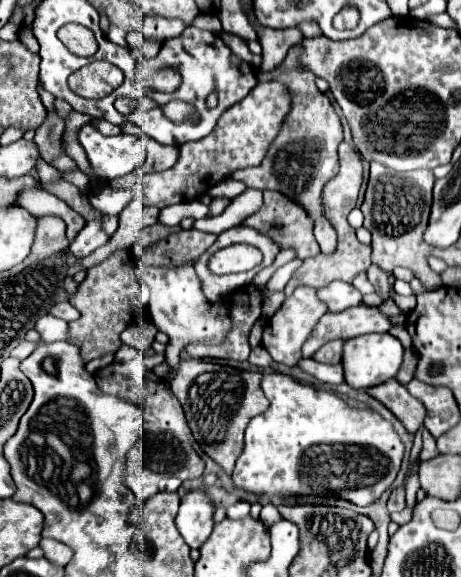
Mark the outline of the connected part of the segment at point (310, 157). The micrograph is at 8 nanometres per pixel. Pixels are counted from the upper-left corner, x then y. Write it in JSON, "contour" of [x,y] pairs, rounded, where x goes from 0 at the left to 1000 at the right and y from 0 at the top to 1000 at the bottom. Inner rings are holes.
{"contour":[[[653,75],[636,78],[623,92],[616,106],[590,123],[557,123],[557,140],[601,139],[627,154],[631,165],[631,192],[610,217],[605,234],[588,248],[575,276],[557,289],[518,293],[501,303],[501,310],[527,314],[536,324],[575,331],[592,328],[614,334],[618,341],[636,345],[649,359],[662,362],[662,369],[679,383],[683,414],[696,428],[696,438],[718,442],[731,432],[731,404],[701,366],[696,334],[705,317],[731,303],[735,296],[735,276],[731,276],[731,255],[744,244],[744,224],[740,210],[709,172],[705,161],[696,161],[683,147],[683,127],[670,120],[653,120],[646,101],[657,85]]]}

